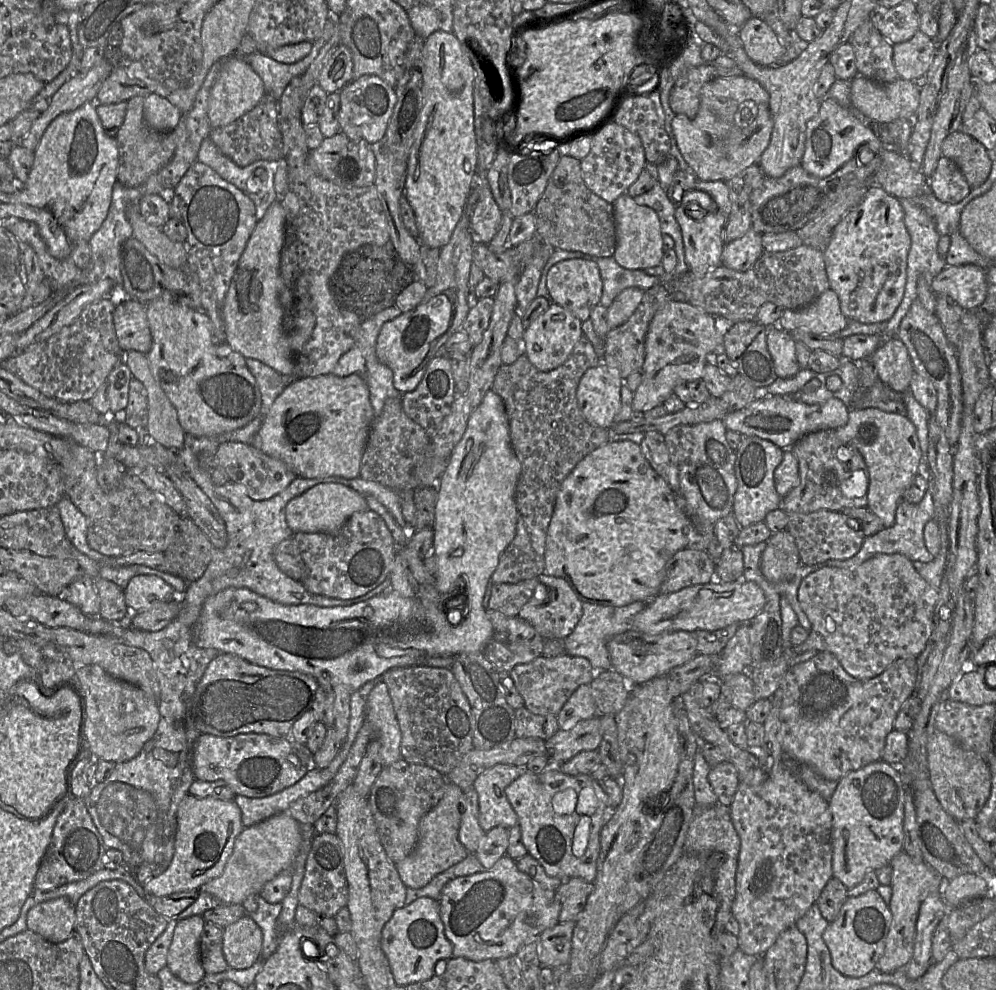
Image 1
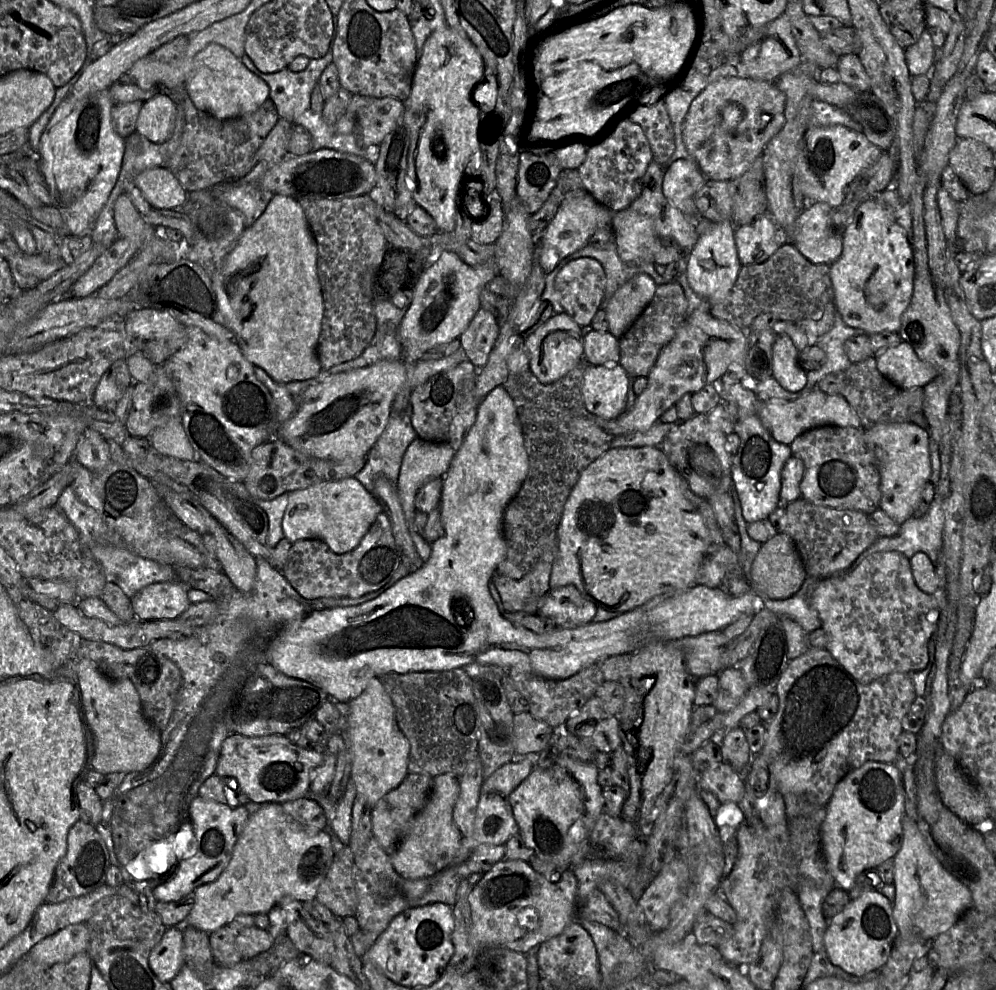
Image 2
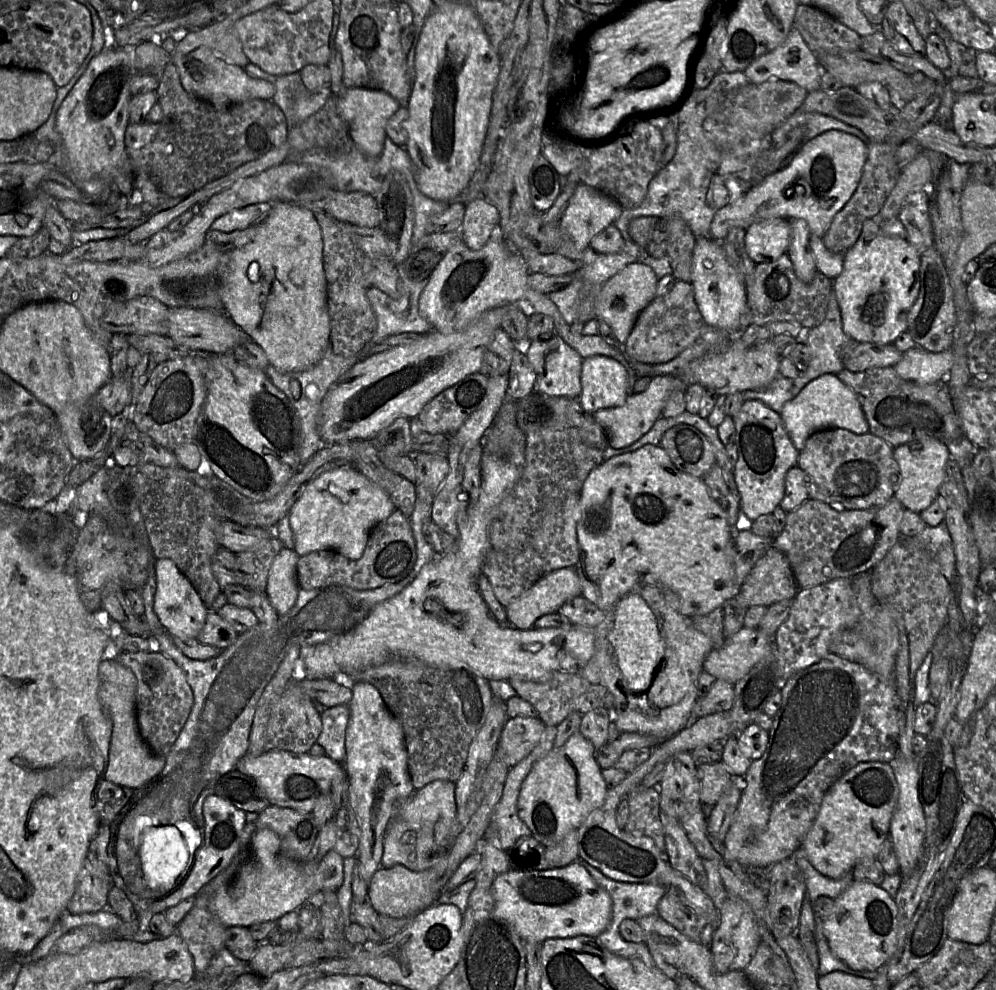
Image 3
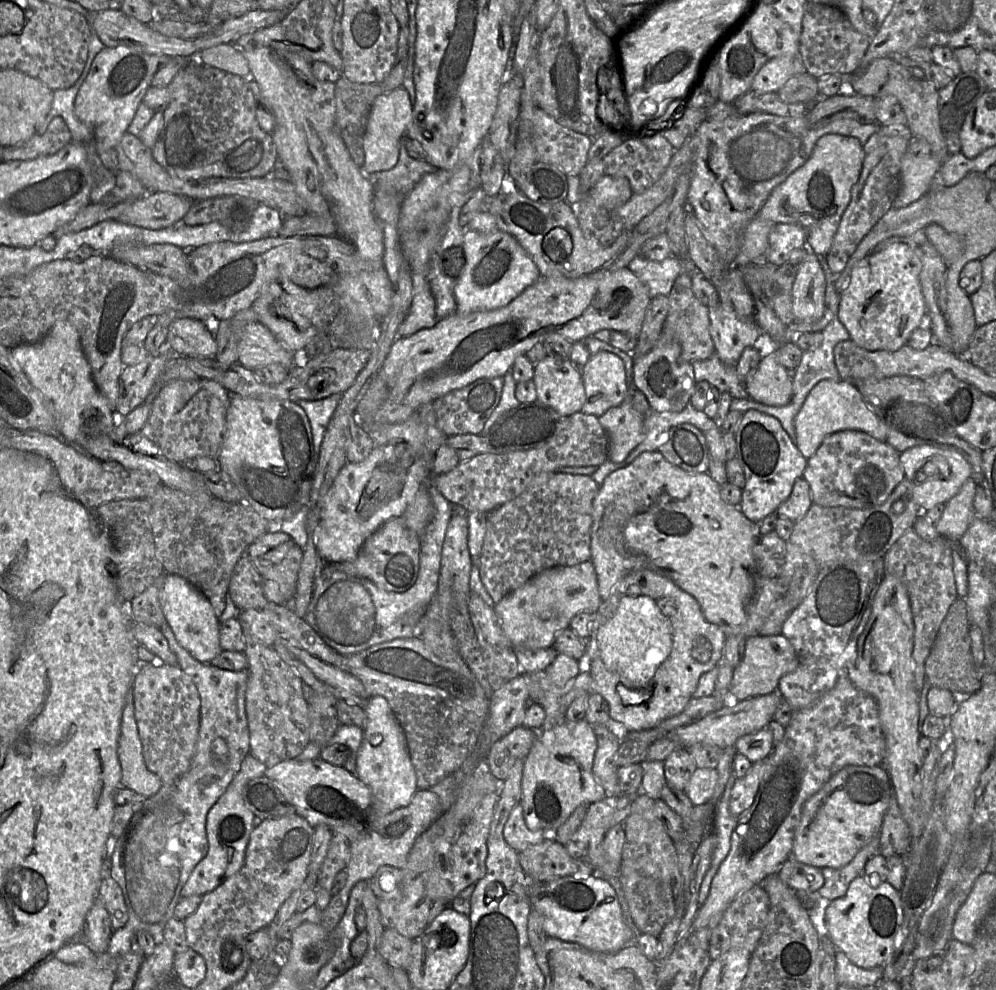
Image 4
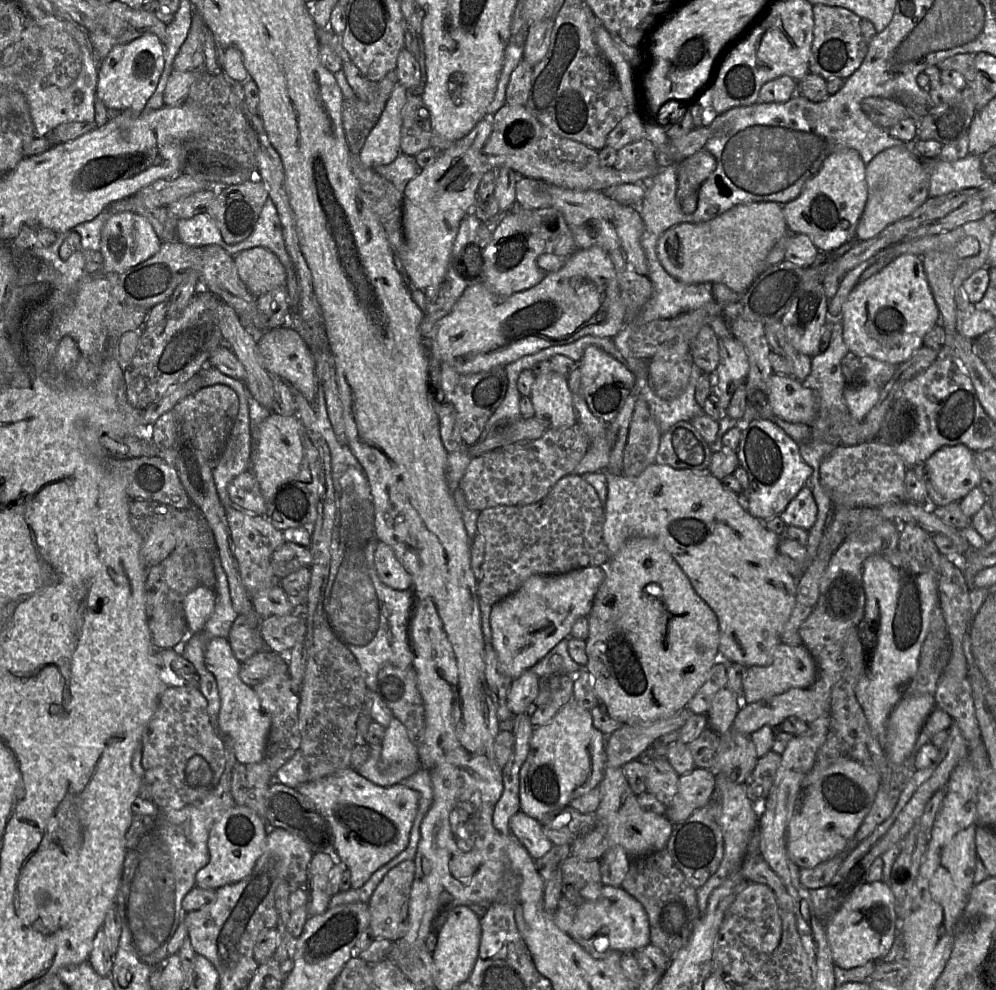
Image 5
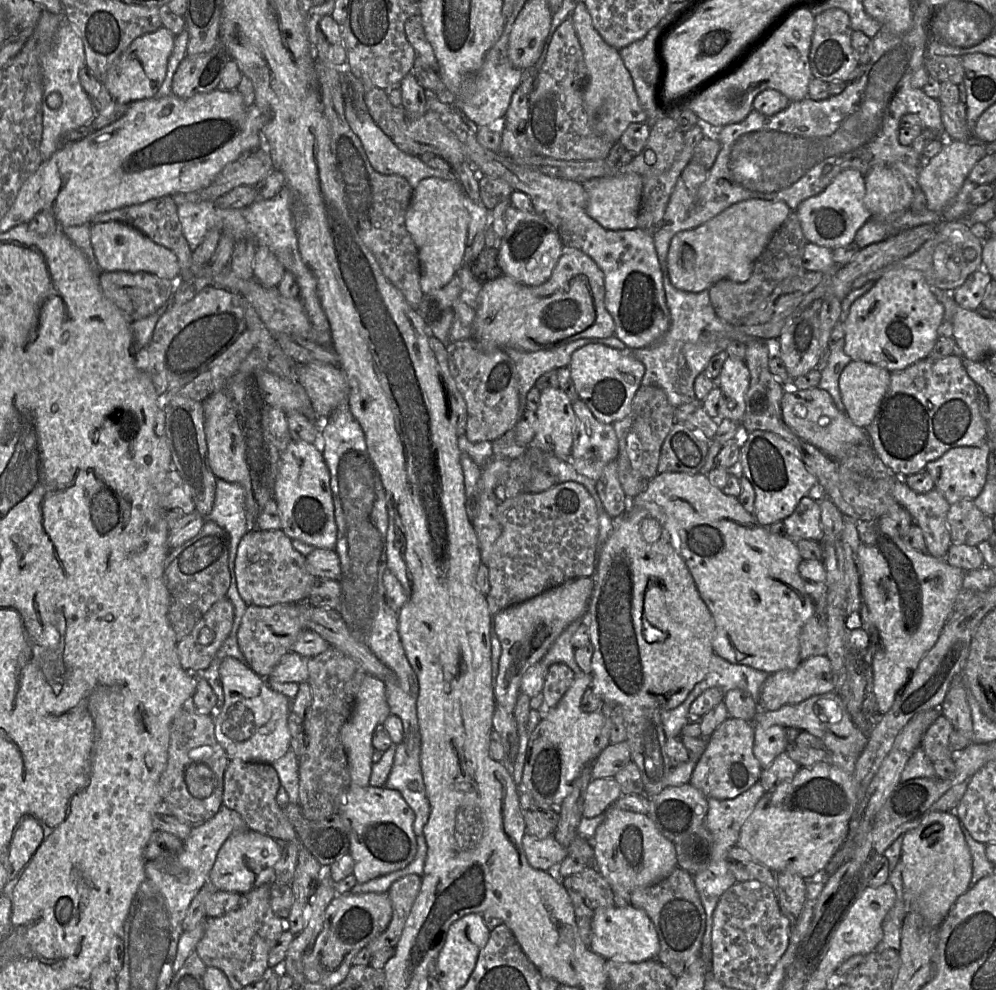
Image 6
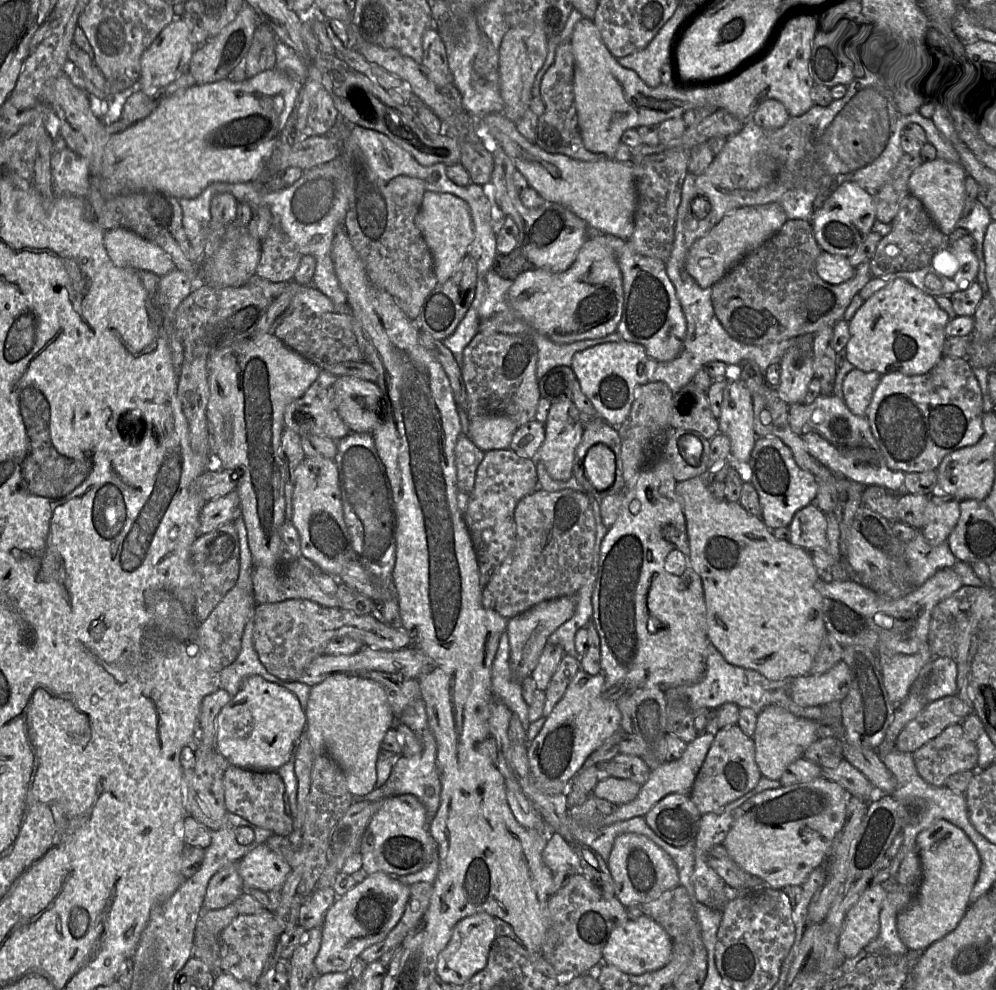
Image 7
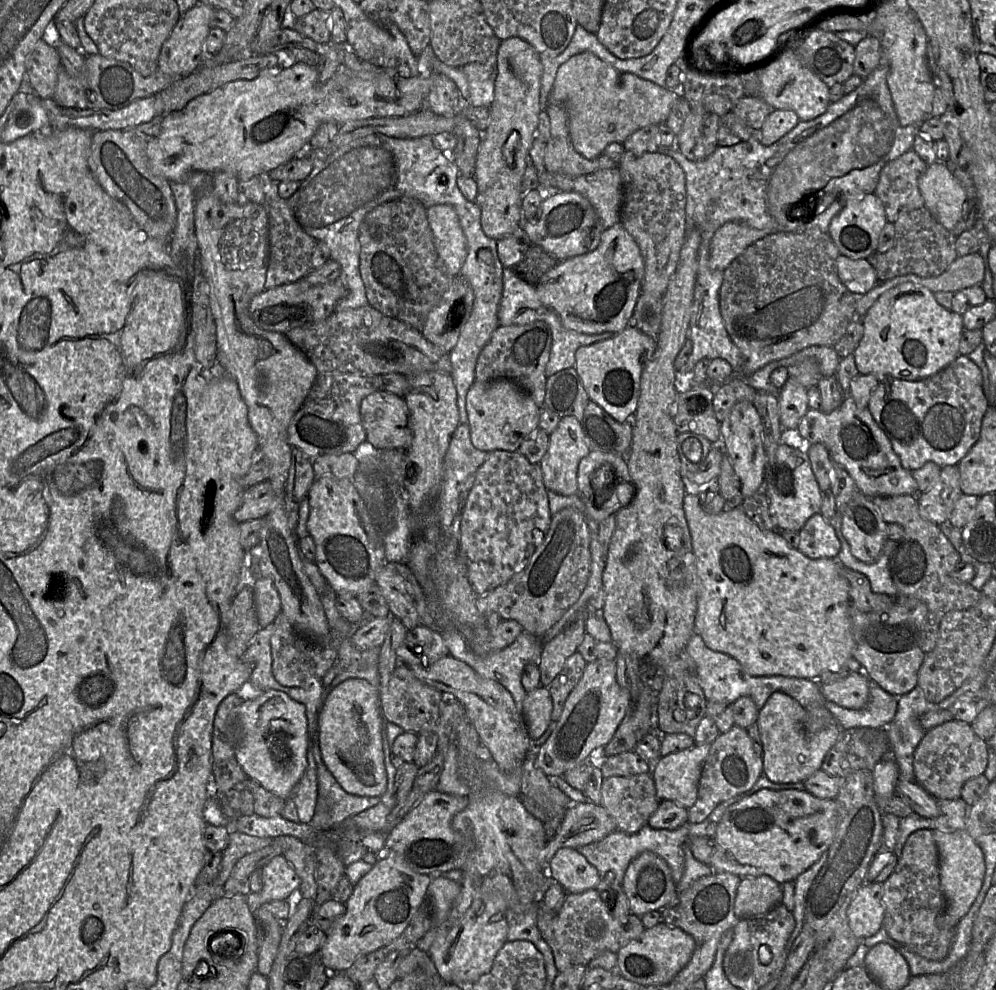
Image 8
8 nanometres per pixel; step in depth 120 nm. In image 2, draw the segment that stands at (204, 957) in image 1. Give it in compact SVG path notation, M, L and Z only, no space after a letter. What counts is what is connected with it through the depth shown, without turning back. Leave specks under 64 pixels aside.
M227 925L209 933L211 951L218 966L230 968L242 961L236 945L238 931Z

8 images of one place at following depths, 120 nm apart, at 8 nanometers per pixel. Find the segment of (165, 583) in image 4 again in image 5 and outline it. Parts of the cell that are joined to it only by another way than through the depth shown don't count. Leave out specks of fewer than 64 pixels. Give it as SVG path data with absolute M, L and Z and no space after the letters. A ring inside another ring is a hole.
M199 586L189 592L183 601L184 614L189 633L199 633L215 608L215 590ZM214 637L208 641L205 648L205 664L218 685L221 706L217 730L225 743L225 749L232 751L240 764L263 761L271 721L263 710L254 687L241 679L241 662L234 655L228 638Z

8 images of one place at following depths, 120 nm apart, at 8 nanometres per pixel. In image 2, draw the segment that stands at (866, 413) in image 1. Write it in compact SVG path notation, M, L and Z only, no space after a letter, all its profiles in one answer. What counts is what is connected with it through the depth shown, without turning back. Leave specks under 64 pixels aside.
M913 422L876 424L863 429L873 445L880 472L879 509L901 525L913 516L924 485L931 476L929 432Z

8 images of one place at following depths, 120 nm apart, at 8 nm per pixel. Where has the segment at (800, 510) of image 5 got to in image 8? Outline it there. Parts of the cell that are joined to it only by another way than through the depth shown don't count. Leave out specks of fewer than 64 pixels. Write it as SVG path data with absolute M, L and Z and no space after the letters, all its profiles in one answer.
M821 512L808 519L799 535L798 549L812 559L836 558L841 549L835 528Z

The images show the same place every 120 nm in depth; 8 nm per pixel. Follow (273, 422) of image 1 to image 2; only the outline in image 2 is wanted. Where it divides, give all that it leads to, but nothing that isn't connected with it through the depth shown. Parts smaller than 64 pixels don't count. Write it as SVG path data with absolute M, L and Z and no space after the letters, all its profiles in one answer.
M461 347L438 360L415 363L406 363L403 359L380 360L370 366L329 375L305 390L295 414L279 425L277 438L303 454L320 459L364 458L383 433L394 400L401 391L413 390L435 374L455 368L466 360Z

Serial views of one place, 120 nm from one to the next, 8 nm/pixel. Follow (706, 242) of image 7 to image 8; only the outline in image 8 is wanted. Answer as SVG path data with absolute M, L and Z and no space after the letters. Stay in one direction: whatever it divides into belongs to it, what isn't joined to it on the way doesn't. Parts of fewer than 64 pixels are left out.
M726 222L716 230L711 239L709 267L724 271L748 246L768 234L769 231L740 222Z

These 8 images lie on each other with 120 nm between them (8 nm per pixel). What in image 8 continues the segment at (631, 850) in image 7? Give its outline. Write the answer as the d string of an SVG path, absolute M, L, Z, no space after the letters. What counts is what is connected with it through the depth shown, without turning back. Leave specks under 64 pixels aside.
M650 851L640 853L630 862L622 887L631 912L639 918L650 911L661 911L677 895L669 865Z

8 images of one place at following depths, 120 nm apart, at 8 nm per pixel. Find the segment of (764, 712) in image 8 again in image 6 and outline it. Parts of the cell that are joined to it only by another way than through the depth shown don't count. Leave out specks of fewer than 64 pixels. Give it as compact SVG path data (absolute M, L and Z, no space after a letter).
M754 725L754 755L762 769L769 767L778 755L785 753L789 745L785 727Z

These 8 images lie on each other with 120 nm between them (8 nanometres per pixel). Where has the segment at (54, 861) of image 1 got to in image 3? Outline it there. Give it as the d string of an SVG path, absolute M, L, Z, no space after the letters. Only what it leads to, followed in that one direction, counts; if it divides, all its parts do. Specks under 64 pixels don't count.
M87 856L67 911L72 914L83 914L109 908L108 895L113 883L110 871L95 869Z

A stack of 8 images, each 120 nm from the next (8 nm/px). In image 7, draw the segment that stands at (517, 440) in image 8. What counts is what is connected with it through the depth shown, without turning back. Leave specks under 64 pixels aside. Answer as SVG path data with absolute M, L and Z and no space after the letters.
M481 414L470 419L468 437L485 453L508 449L517 428L517 424L505 414Z

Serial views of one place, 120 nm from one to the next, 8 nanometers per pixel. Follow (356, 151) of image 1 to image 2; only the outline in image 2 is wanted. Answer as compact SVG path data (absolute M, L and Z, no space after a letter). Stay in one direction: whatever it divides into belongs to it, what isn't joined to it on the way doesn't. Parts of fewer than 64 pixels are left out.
M323 148L300 156L285 157L256 183L264 191L296 200L339 200L369 194L376 187L376 168L363 157Z

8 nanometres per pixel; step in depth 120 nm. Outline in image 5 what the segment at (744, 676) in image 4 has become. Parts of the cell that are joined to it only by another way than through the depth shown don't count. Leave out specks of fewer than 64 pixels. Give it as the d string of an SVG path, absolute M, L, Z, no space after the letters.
M781 643L769 666L751 666L743 681L743 704L752 704L763 699L780 695L792 688L810 688L817 678L817 665L805 646L792 646Z

